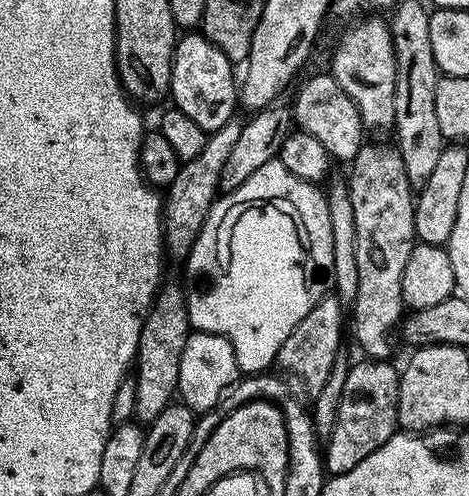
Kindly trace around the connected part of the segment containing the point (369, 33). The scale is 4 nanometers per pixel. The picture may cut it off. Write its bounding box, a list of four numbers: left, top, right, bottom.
[329,17,397,132]

